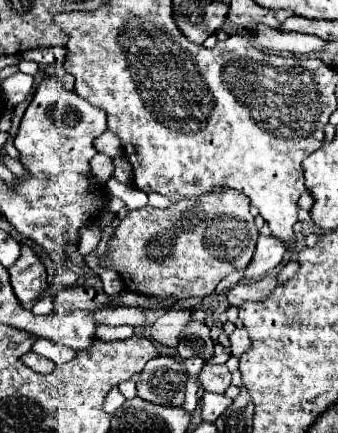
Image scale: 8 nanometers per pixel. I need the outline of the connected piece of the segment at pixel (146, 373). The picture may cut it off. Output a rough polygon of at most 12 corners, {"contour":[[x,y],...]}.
{"contour":[[172,356],[152,358],[138,396],[182,406],[188,374]]}

